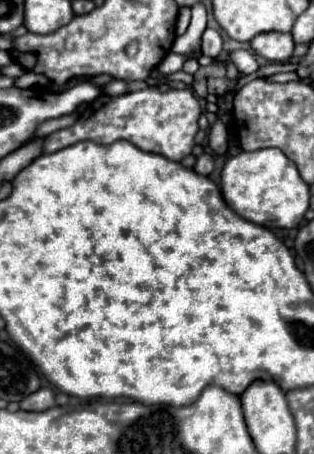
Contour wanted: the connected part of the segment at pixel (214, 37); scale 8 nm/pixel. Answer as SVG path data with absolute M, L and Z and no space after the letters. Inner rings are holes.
M206 28L204 34L202 34L200 50L202 50L204 56L218 58L220 52L222 52L222 38L220 38L220 34L216 30L212 30L212 28Z

